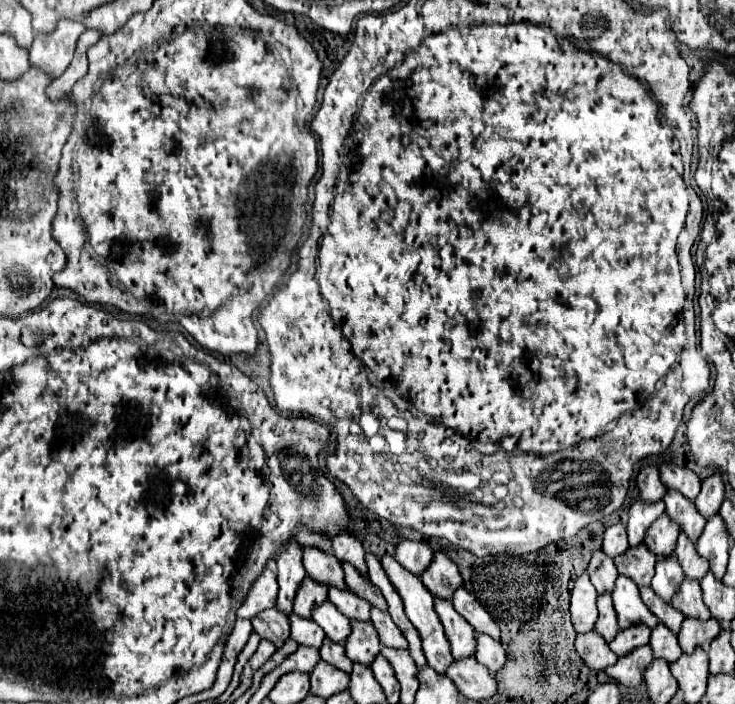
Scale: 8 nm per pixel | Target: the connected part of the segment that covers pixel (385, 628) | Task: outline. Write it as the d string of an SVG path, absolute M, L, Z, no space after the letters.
M371 609L371 623L379 633L379 639L385 647L391 649L407 649L407 641L403 633L397 629L397 625L391 621L389 613L383 613L381 609Z

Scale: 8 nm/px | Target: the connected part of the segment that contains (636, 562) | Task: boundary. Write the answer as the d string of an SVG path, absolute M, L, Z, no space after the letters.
M641 545L639 549L629 549L623 555L615 557L615 565L619 575L633 579L637 587L651 585L651 579L655 575L655 557L647 553L645 545Z

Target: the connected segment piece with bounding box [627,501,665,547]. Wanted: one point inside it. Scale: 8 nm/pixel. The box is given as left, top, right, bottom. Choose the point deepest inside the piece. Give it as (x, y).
(641, 516)

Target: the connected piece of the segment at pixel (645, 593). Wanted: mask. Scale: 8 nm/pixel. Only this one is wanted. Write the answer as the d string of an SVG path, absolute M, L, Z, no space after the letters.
M651 587L647 589L639 589L641 591L641 599L647 605L647 609L659 619L659 623L663 623L671 633L679 633L681 623L683 623L683 615L673 609L671 605L663 605L663 601L659 601L659 597L655 597L655 591Z

